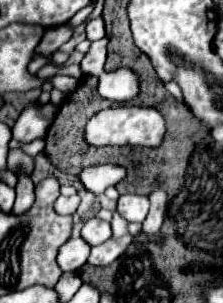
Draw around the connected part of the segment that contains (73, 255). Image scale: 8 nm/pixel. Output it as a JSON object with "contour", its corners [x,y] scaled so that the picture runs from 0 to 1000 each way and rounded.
{"contour":[[[314,785],[260,832],[260,878],[305,898],[350,898],[404,845],[404,812],[368,785]]]}

